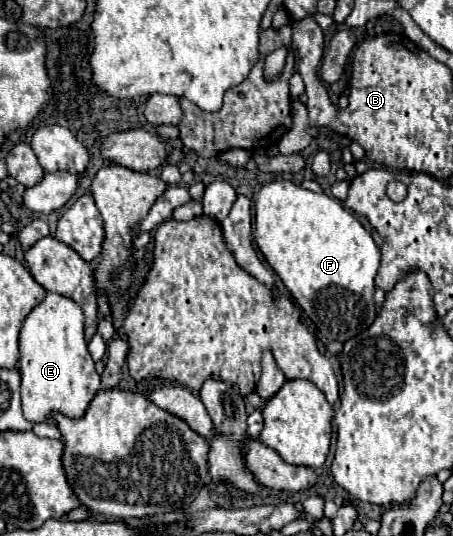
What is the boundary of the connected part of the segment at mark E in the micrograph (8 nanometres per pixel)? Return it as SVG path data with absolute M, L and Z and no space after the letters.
M46 293L46 299L36 305L26 317L20 331L20 375L22 375L22 411L28 421L42 423L54 411L66 417L82 417L96 395L102 389L100 375L94 369L94 361L88 353L88 343L84 341L84 313L70 297L58 293Z

